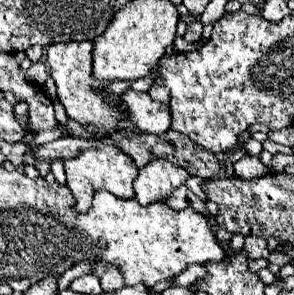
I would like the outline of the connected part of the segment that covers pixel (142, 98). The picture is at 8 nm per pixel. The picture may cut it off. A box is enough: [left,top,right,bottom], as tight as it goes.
[123,89,171,135]

